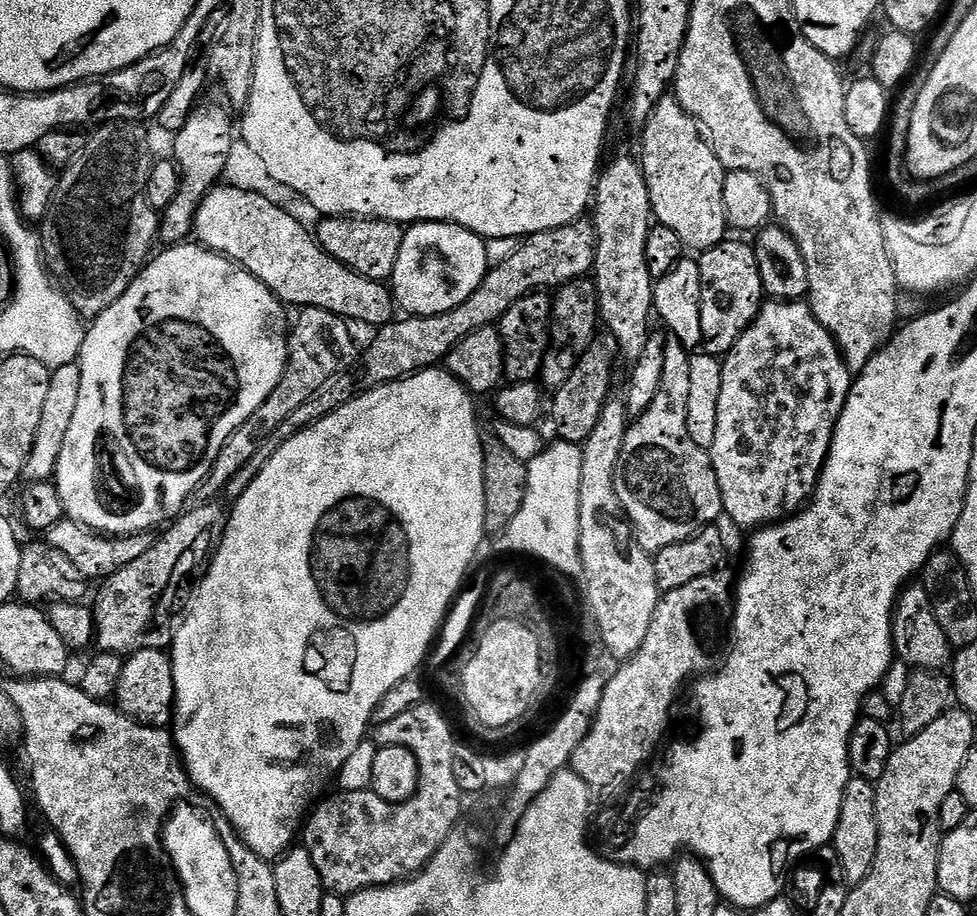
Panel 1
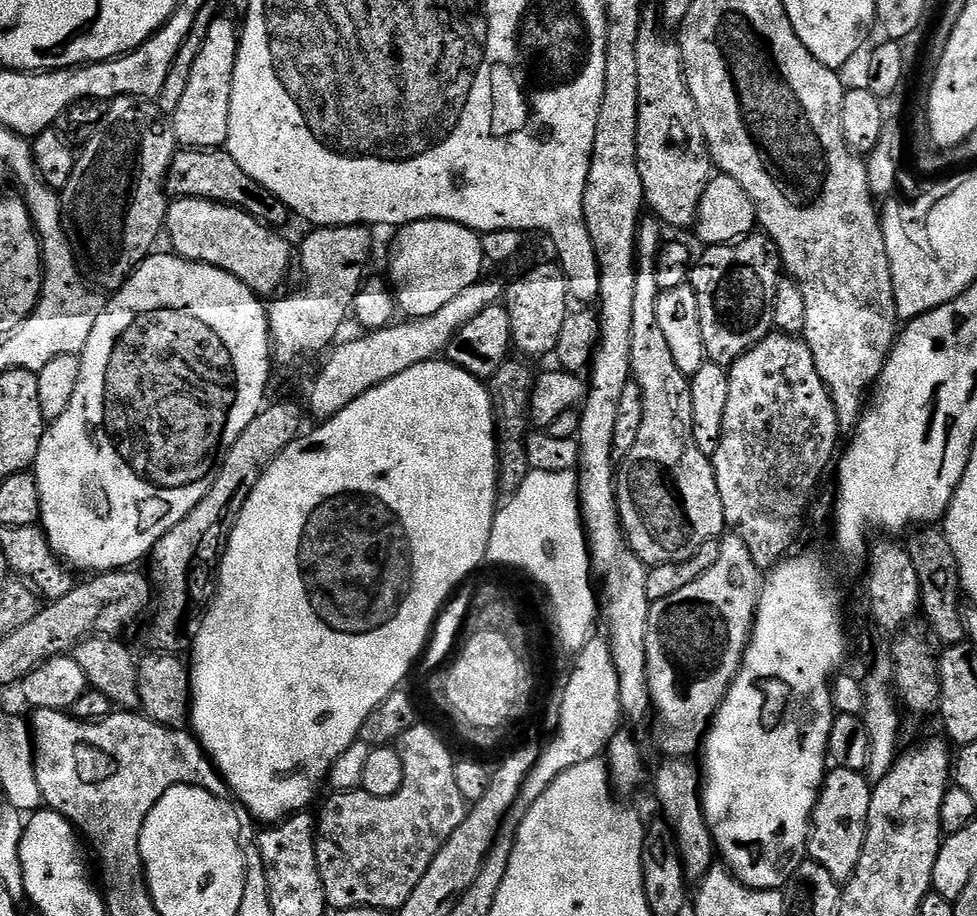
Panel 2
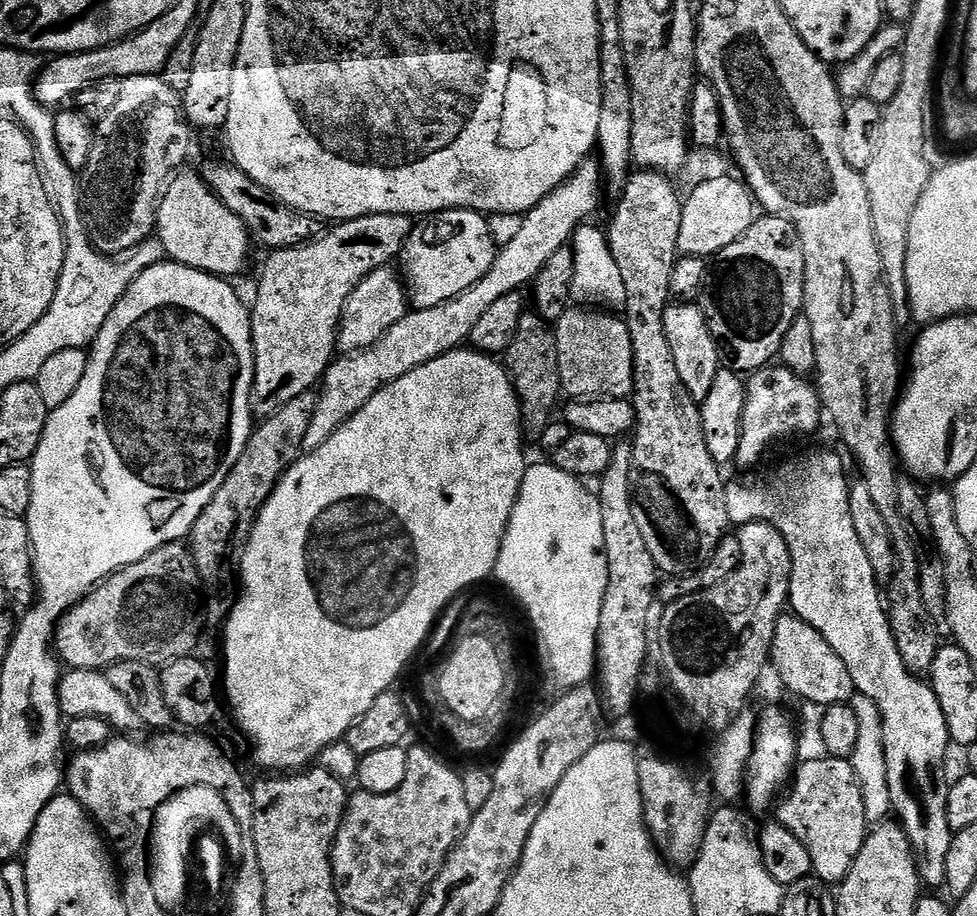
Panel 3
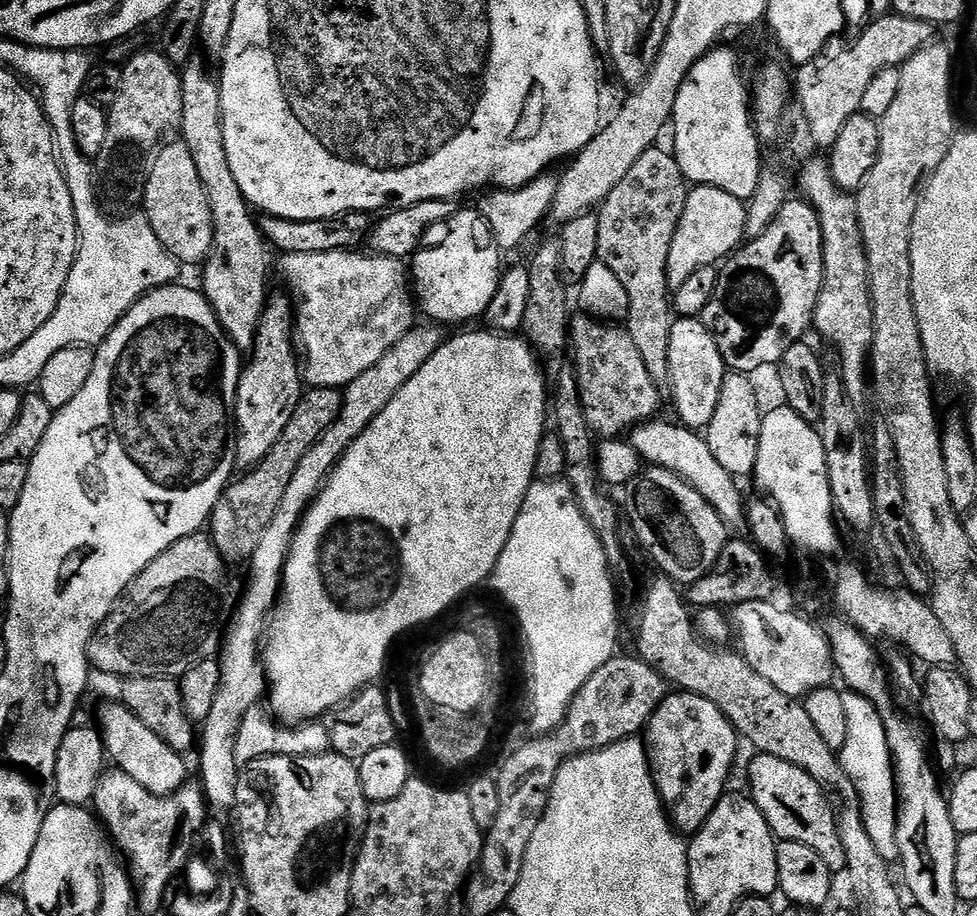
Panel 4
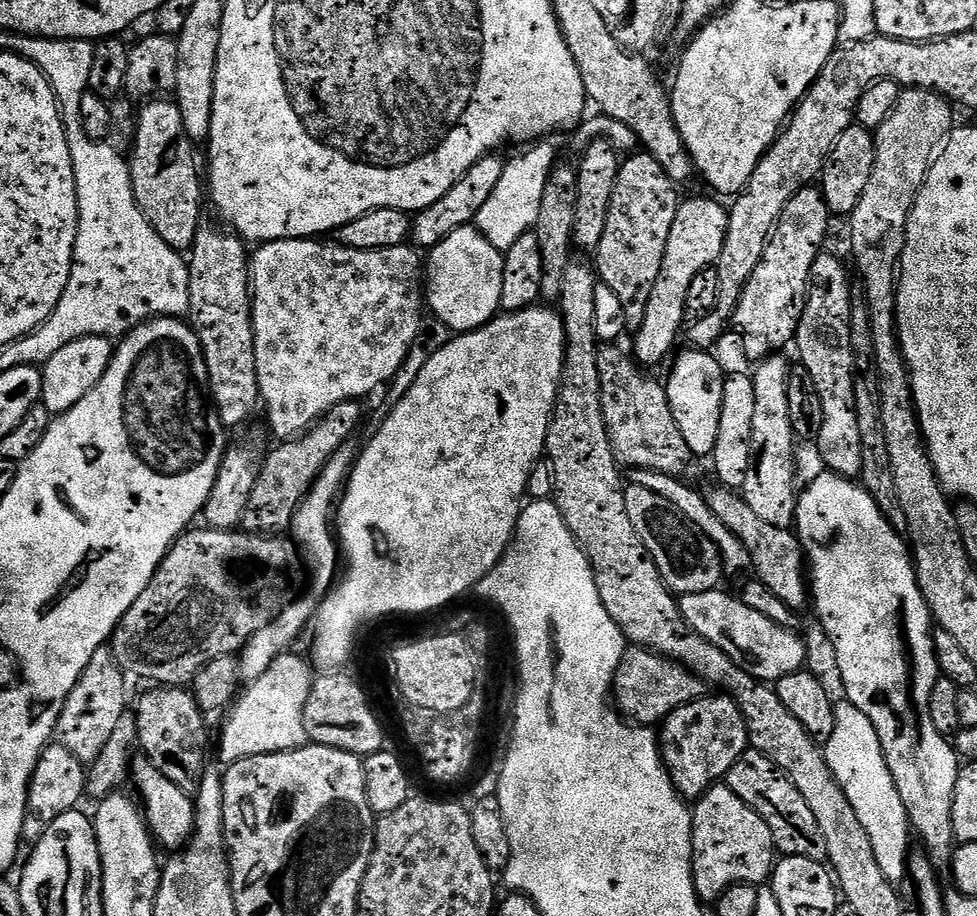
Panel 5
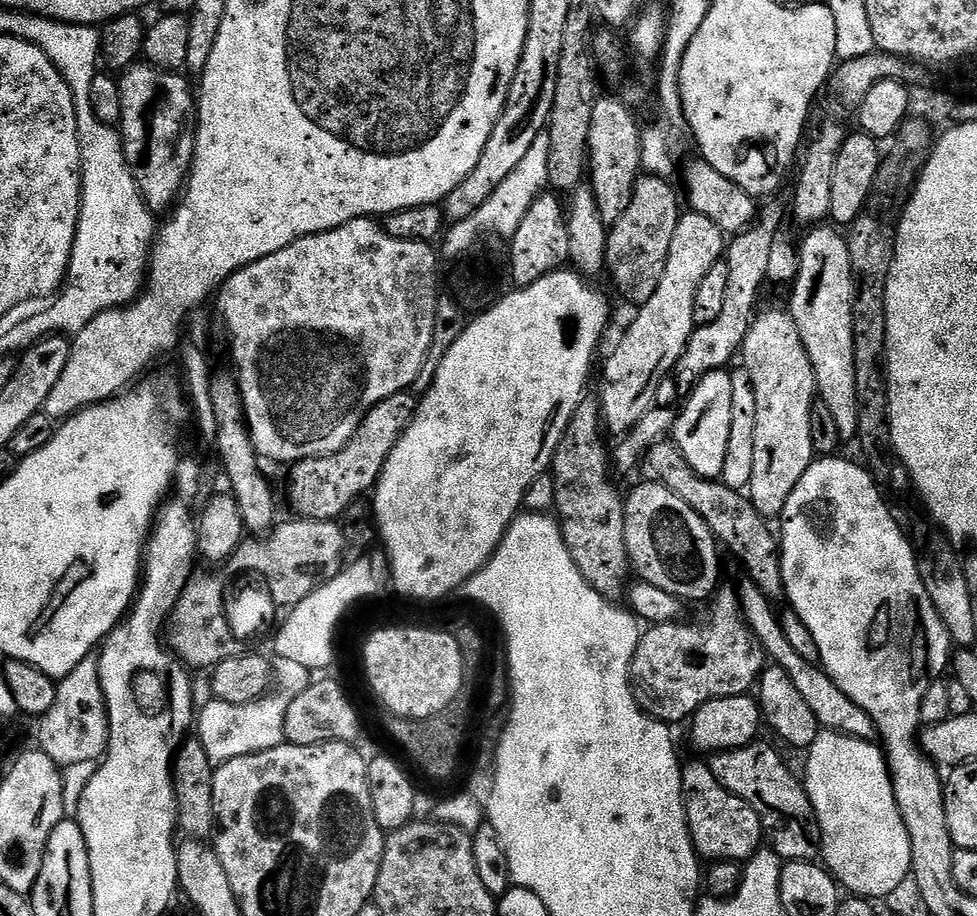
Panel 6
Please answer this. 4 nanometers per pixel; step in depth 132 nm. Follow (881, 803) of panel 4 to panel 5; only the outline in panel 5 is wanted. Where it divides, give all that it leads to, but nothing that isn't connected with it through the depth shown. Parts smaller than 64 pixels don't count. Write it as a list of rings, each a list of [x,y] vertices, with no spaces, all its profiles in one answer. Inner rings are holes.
[[[847,702],[837,703],[834,734],[823,745],[823,749],[838,786],[842,786],[846,798],[850,798],[850,806],[854,806],[854,814],[858,814],[862,826],[866,826],[866,834],[870,834],[882,874],[886,874],[886,878],[893,882],[905,879],[910,855],[908,811],[886,766],[882,742],[878,738],[878,730],[874,730],[874,722],[870,722],[870,718],[866,718],[858,706]]]

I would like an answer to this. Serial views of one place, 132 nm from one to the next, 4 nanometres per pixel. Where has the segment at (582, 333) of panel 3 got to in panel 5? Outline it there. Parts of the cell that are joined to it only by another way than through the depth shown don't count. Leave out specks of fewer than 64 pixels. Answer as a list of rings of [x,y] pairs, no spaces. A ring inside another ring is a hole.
[[[608,342],[597,351],[598,378],[602,394],[602,414],[608,431],[608,441],[617,461],[630,468],[645,468],[660,474],[672,475],[679,478],[687,477],[691,470],[694,457],[690,446],[686,446],[686,438],[682,438],[682,430],[678,430],[678,422],[674,422],[674,414],[670,410],[668,389],[652,376],[647,376],[645,369],[631,355],[628,356],[616,342]]]

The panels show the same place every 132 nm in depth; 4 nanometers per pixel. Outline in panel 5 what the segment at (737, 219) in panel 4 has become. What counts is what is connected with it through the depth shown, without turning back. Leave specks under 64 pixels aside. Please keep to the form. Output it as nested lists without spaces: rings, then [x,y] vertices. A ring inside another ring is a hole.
[[[704,196],[697,200],[685,199],[674,218],[674,226],[670,226],[670,242],[666,242],[666,258],[662,258],[660,277],[658,282],[654,282],[654,290],[650,290],[650,298],[646,302],[646,318],[642,318],[635,333],[634,356],[641,365],[662,363],[668,351],[675,346],[676,339],[679,336],[681,339],[686,324],[684,311],[690,282],[694,282],[702,270],[713,267],[722,254],[728,229],[728,208],[720,205],[719,199],[716,200],[707,200]]]

